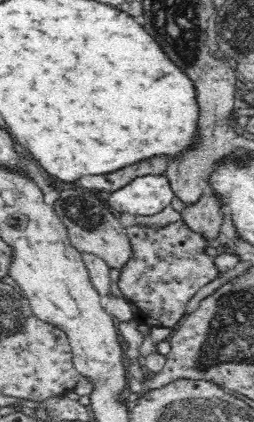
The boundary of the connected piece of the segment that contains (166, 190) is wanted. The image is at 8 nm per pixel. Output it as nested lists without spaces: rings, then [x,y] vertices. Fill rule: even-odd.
[[[142,175],[113,191],[108,202],[122,213],[154,215],[170,205],[175,191],[166,175]]]

